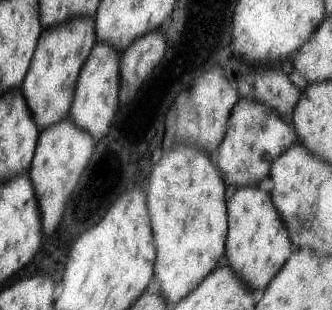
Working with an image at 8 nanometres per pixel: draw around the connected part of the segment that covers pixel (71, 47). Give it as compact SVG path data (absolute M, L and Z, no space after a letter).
M76 16L64 24L42 29L32 62L21 82L21 91L32 112L32 120L40 130L67 118L76 88L77 78L90 51L96 44L95 18Z

